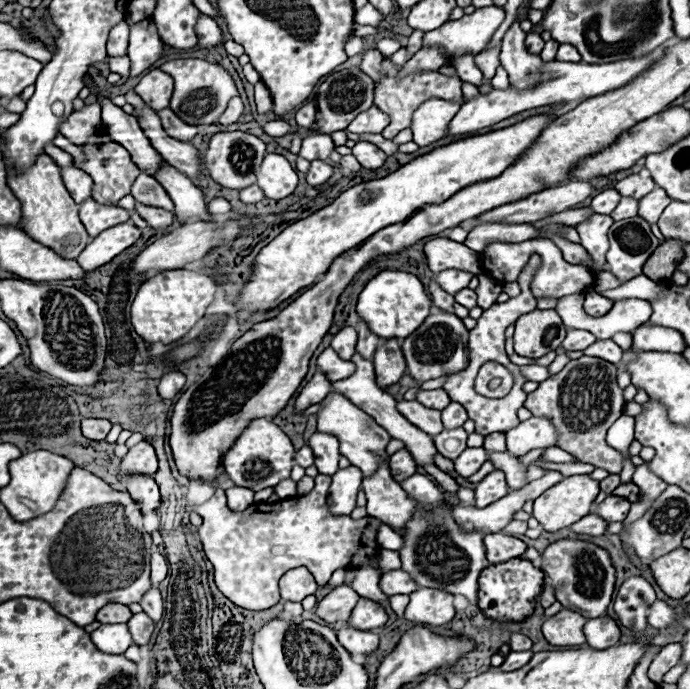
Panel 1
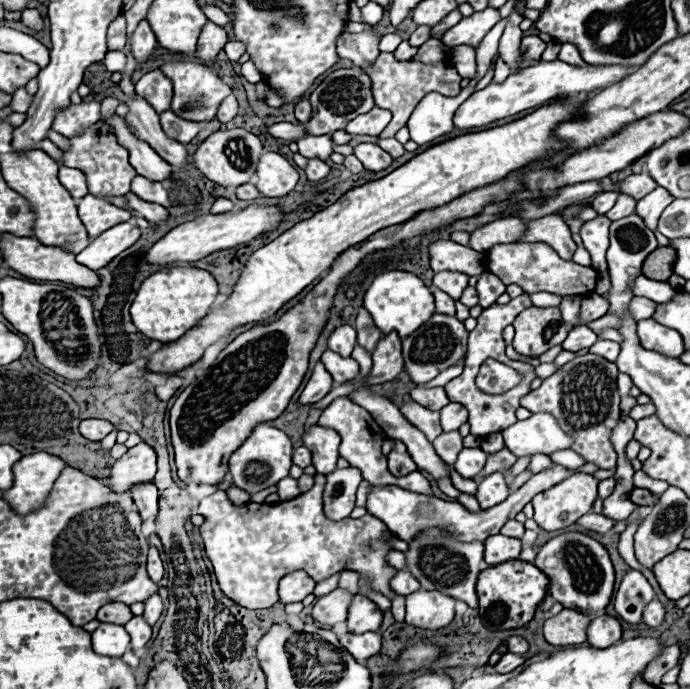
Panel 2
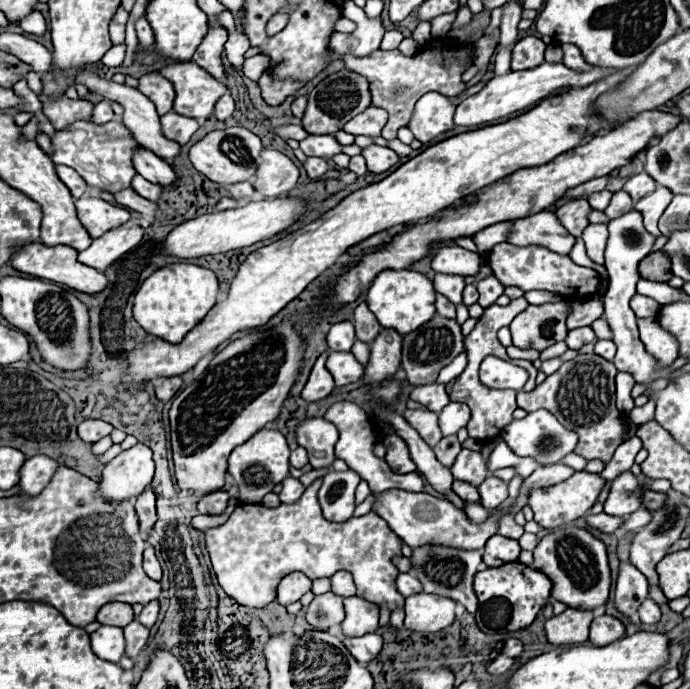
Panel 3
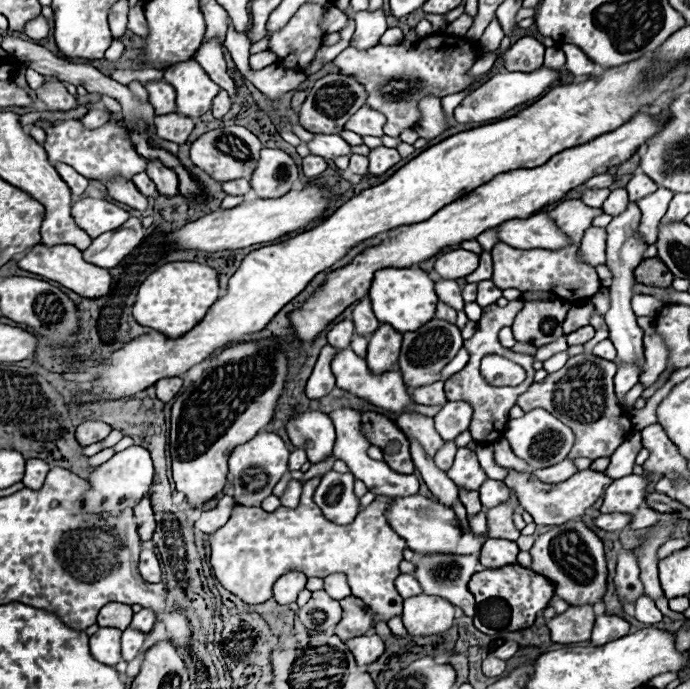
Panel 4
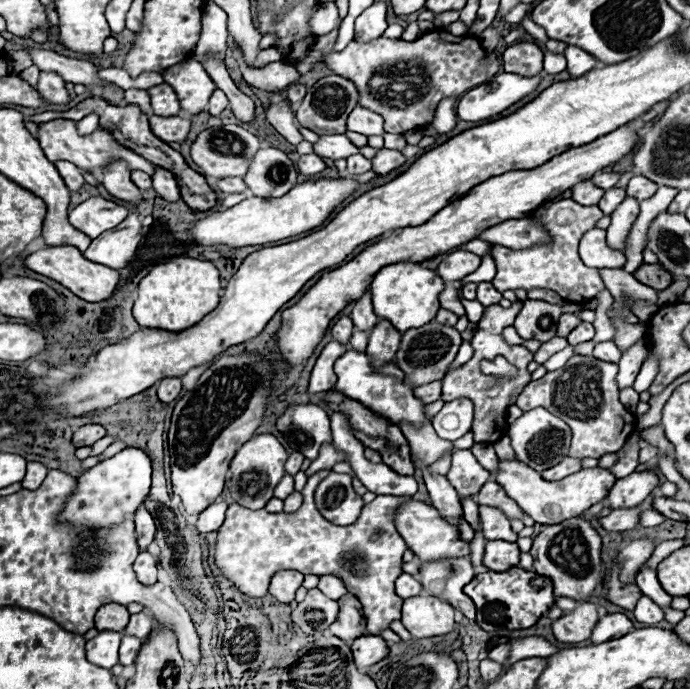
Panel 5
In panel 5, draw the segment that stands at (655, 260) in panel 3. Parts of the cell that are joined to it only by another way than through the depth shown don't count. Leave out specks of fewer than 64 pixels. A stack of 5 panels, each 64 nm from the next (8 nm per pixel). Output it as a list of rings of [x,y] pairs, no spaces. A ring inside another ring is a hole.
[[[642,264],[634,272],[634,278],[654,290],[664,290],[672,284],[672,274],[666,272],[660,264]]]

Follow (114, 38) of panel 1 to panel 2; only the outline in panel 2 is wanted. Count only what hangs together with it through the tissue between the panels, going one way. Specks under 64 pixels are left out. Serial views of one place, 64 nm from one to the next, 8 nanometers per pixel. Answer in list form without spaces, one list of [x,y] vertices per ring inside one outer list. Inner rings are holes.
[[[120,14],[108,28],[108,50],[124,50],[126,46],[126,20]]]

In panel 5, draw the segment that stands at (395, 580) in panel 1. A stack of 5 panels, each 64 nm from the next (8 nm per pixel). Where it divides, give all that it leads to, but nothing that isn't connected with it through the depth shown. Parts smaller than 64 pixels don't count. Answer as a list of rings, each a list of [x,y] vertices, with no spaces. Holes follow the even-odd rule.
[[[400,574],[400,576],[396,578],[396,594],[398,594],[400,598],[410,598],[410,596],[414,596],[414,594],[422,594],[422,586],[420,586],[420,582],[418,582],[414,576],[410,576],[410,574]]]

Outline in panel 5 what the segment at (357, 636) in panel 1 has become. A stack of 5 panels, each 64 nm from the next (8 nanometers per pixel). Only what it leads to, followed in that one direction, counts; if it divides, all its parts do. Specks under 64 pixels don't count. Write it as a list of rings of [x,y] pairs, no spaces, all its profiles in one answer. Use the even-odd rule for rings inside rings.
[[[360,636],[352,642],[352,654],[358,668],[368,668],[376,662],[380,662],[388,654],[388,646],[380,636]]]

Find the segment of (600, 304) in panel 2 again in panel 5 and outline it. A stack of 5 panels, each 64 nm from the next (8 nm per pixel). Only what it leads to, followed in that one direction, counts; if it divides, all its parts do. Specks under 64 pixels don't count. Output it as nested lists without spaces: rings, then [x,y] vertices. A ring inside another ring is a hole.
[[[562,314],[558,320],[558,336],[568,336],[578,324],[582,324],[582,318],[578,314]]]

